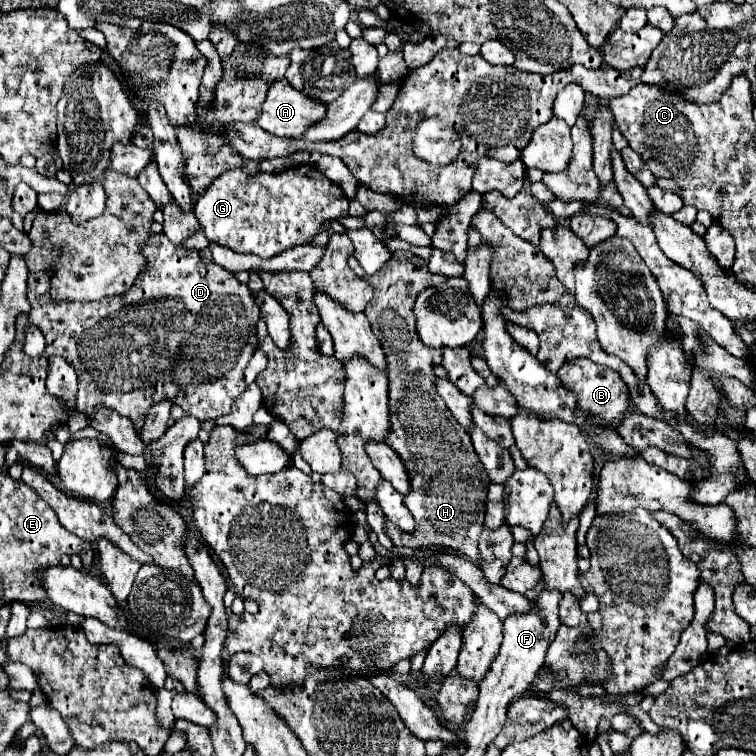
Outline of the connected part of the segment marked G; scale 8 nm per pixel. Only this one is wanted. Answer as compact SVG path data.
M293 166L277 173L261 171L253 177L243 169L225 171L197 197L195 217L205 237L237 253L255 253L263 259L307 243L319 233L325 219L345 217L349 209L349 199L337 183L313 181L315 171L309 171L303 173L303 181L299 181L299 167L293 171Z

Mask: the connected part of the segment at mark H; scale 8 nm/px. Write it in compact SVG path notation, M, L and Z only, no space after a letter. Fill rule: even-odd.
M409 251L393 253L391 259L373 275L367 275L355 257L349 257L349 267L375 287L373 299L365 307L365 315L387 353L391 409L391 433L387 437L387 445L399 453L411 475L411 493L405 497L405 505L417 521L415 531L405 533L389 521L385 521L385 531L397 547L409 545L411 549L419 549L443 545L471 561L477 561L477 541L483 529L485 499L491 481L473 451L469 433L455 421L445 407L445 401L435 391L431 365L441 363L441 349L421 345L411 311L417 291L441 283L441 277L431 275L427 261Z

